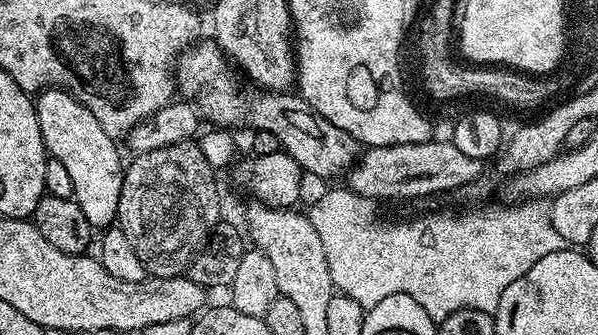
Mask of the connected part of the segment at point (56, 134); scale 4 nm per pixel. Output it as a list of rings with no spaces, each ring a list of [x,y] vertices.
[[[49,88],[38,93],[35,100],[35,113],[47,151],[52,157],[60,159],[69,170],[73,182],[73,199],[81,206],[81,210],[85,210],[85,218],[89,218],[92,229],[106,230],[112,227],[117,220],[125,171],[125,160],[119,157],[119,148],[115,145],[118,143],[100,126],[97,118],[93,118],[93,114],[84,104],[78,104],[71,97],[71,93],[63,91],[62,88]]]

